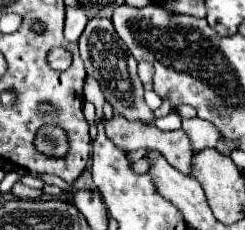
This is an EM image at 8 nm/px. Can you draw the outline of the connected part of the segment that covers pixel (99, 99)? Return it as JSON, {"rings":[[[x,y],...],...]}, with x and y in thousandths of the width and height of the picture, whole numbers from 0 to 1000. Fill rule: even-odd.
{"rings":[[[359,335],[343,357],[343,435],[376,448],[392,465],[392,526],[420,522],[429,426],[408,387],[408,370],[400,370],[400,352],[376,343],[376,335]]]}

